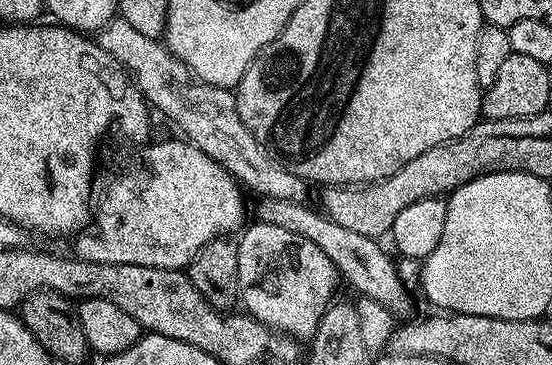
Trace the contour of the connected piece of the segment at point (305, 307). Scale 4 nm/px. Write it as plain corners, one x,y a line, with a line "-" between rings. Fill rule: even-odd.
254,221
244,227
241,236
237,242
237,285
244,313
278,335
312,339
326,306
334,301
333,289
339,283
339,275
327,252
321,252
301,234
287,228
275,228
275,224

